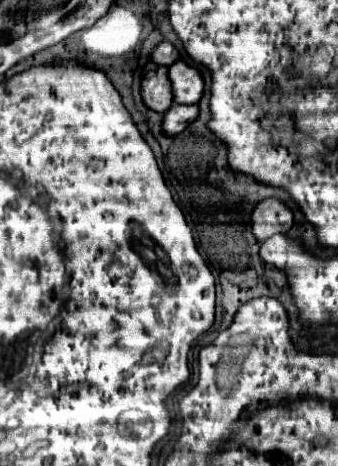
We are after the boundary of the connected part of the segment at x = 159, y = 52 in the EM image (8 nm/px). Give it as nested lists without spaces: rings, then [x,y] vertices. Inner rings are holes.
[[[163,41],[163,43],[159,43],[157,47],[155,47],[155,51],[151,53],[151,59],[155,61],[155,63],[159,63],[159,65],[173,65],[173,61],[177,61],[179,59],[179,51],[175,49],[175,45],[173,43],[169,43],[169,41]]]

